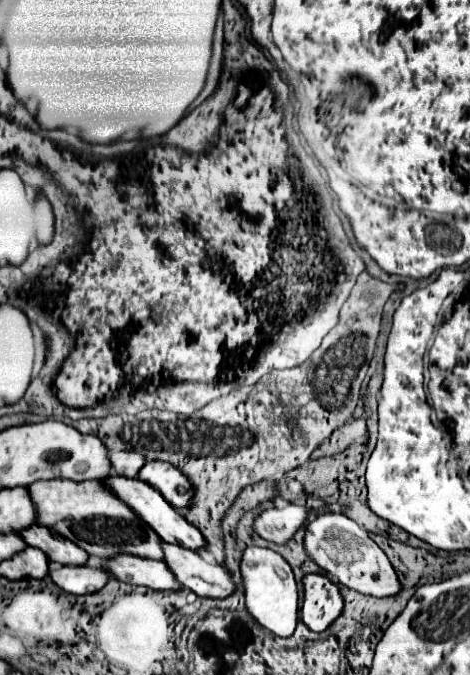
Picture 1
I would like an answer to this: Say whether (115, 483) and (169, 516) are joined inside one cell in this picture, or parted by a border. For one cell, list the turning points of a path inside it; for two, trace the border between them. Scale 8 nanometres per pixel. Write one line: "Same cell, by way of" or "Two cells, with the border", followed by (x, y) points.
Same cell, by way of (152, 510)

